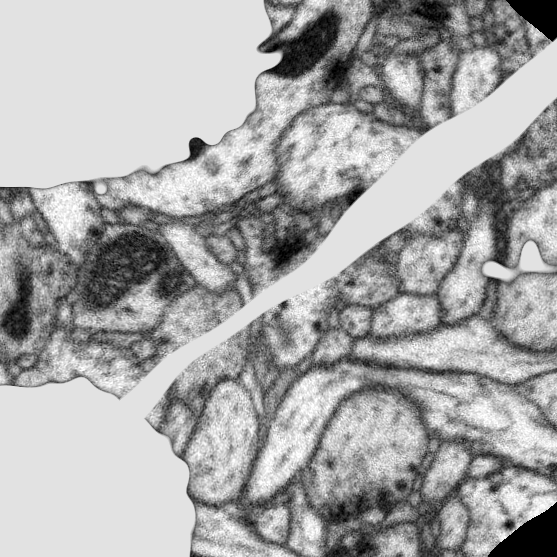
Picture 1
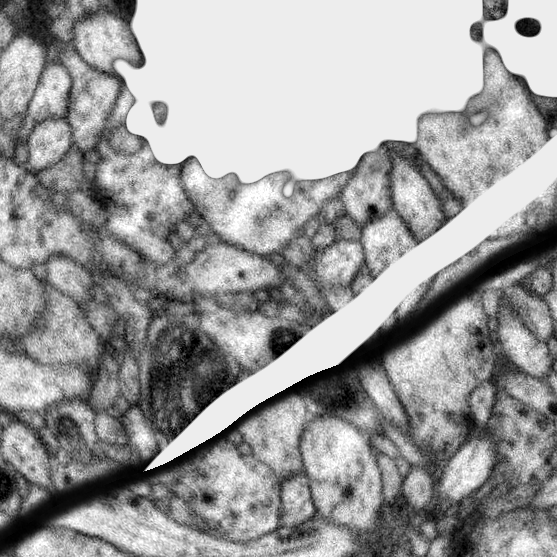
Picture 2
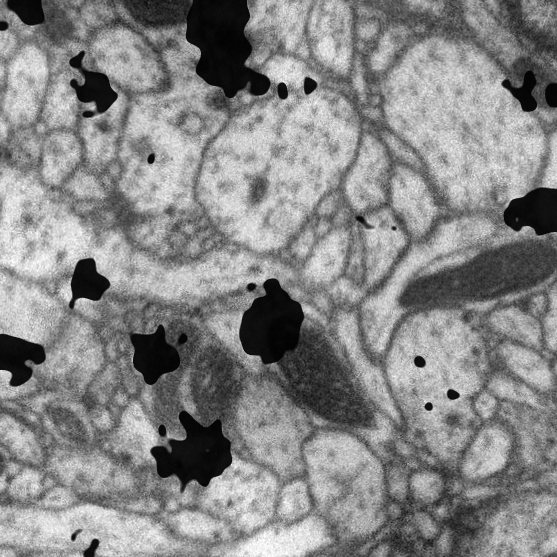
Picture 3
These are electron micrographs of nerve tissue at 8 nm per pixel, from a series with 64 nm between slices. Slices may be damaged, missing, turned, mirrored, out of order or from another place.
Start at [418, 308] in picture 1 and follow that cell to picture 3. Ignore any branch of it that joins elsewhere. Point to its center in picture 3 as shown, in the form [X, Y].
[382, 236]

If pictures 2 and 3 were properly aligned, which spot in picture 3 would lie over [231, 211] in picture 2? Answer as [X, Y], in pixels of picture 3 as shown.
[240, 211]

